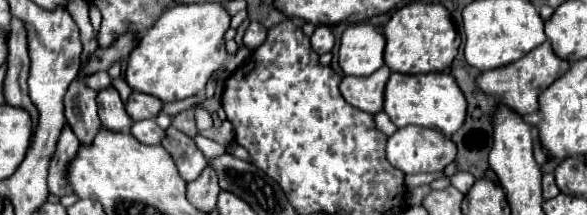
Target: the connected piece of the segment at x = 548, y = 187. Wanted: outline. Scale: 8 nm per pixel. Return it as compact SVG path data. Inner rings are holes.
M547 173L547 175L543 175L543 197L551 199L555 195L559 195L559 189L555 185L555 177L553 177L553 173Z

